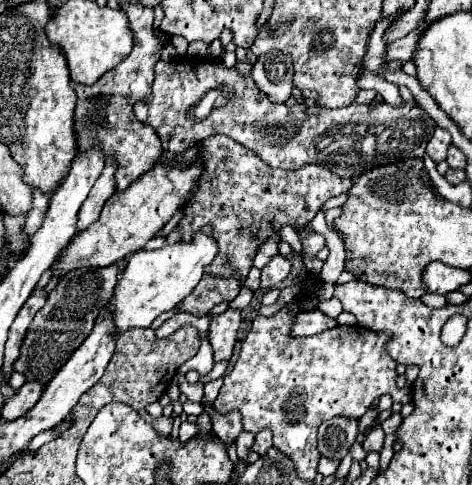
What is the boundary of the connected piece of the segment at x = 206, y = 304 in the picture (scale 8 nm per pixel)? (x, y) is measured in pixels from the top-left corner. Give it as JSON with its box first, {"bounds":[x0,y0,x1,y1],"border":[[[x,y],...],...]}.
{"bounds":[184,275,240,313],"border":[[[204,275],[192,293],[184,299],[184,311],[188,313],[208,313],[214,305],[222,301],[232,301],[240,291],[240,283],[234,277],[214,277]]]}

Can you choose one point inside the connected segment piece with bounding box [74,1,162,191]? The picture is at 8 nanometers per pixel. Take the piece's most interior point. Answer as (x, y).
(104, 114)

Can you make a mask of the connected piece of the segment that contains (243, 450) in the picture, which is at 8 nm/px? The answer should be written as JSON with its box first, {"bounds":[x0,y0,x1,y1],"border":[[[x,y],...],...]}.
{"bounds":[236,431,255,459],"border":[[[242,431],[238,438],[236,439],[236,447],[238,447],[238,457],[240,459],[246,459],[246,453],[248,453],[248,449],[253,446],[255,435]]]}

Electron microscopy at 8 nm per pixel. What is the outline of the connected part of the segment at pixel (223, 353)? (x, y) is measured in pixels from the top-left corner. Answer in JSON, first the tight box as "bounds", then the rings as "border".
{"bounds":[210,309,240,361],"border":[[[226,309],[220,315],[214,315],[210,321],[210,345],[214,349],[214,361],[230,359],[236,333],[240,327],[240,311],[238,309]]]}

